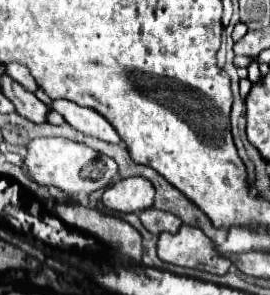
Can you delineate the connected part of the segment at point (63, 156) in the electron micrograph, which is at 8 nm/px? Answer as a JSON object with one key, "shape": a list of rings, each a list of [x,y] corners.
{"shape":[[[65,137],[33,139],[27,145],[27,155],[25,155],[23,163],[35,183],[45,185],[45,187],[53,185],[69,195],[79,195],[79,193],[91,195],[97,189],[109,187],[111,179],[117,175],[117,163],[111,157],[107,157],[83,143],[65,139]]]}

